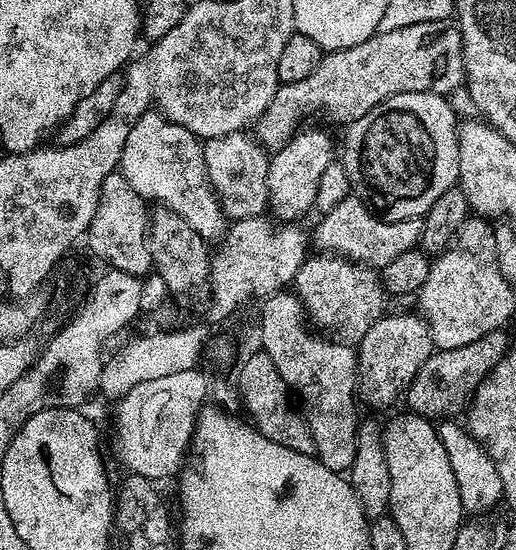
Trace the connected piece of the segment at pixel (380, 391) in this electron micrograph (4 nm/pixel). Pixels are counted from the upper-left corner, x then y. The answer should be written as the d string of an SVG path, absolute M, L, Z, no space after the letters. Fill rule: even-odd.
M420 313L390 314L375 320L361 342L356 343L357 392L362 403L389 406L409 389L411 380L434 352L429 325Z

